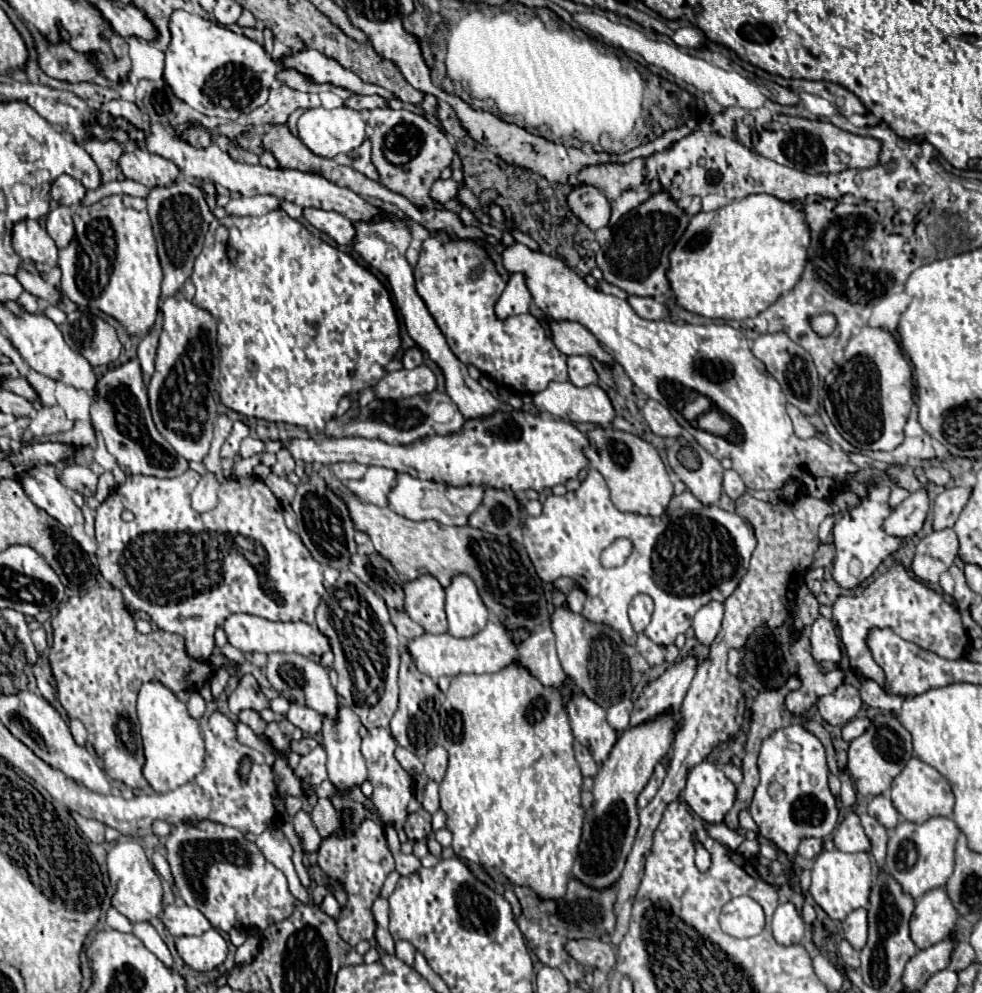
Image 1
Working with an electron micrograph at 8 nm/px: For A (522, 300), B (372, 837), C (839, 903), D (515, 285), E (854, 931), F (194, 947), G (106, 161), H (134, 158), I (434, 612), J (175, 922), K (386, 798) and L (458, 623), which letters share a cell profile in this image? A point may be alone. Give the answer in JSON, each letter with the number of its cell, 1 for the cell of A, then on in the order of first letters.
{"A":1,"B":2,"C":3,"D":1,"E":4,"F":5,"G":6,"H":7,"I":8,"J":9,"K":10,"L":11}

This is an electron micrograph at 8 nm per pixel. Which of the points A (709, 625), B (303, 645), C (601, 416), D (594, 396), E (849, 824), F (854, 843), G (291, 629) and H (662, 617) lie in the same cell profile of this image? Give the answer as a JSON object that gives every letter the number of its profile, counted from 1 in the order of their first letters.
{"A":1,"B":2,"C":3,"D":3,"E":4,"F":4,"G":2,"H":5}

